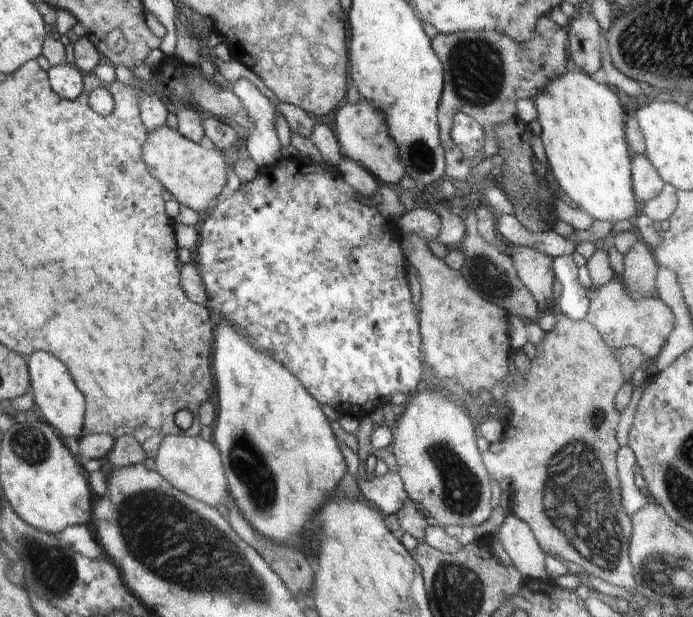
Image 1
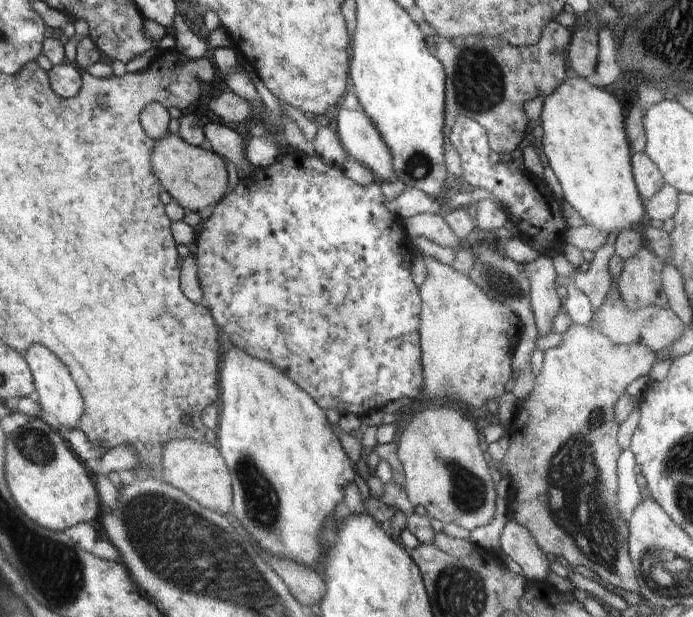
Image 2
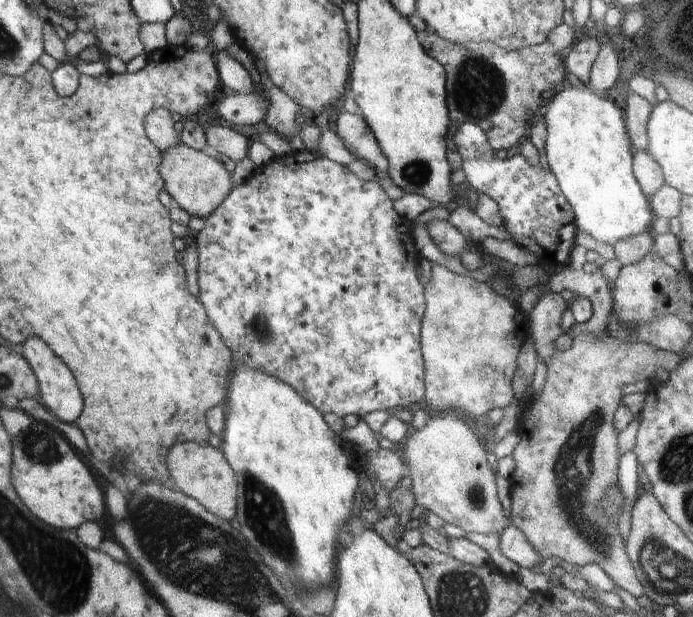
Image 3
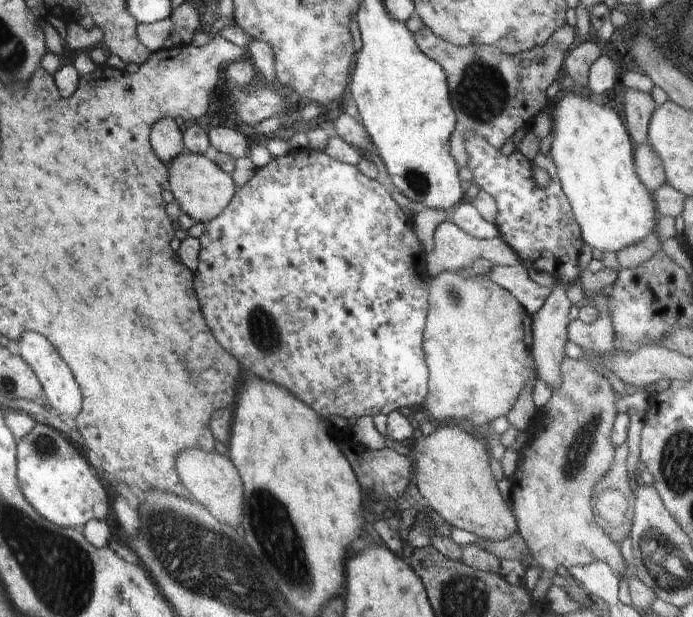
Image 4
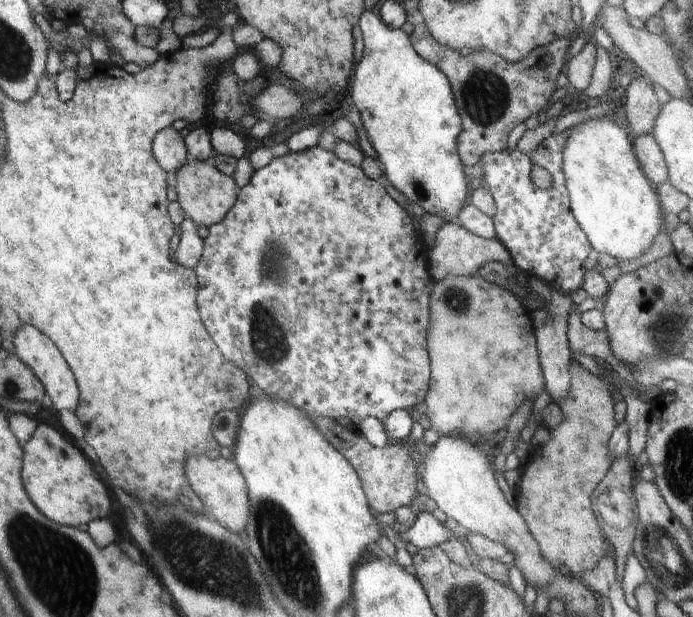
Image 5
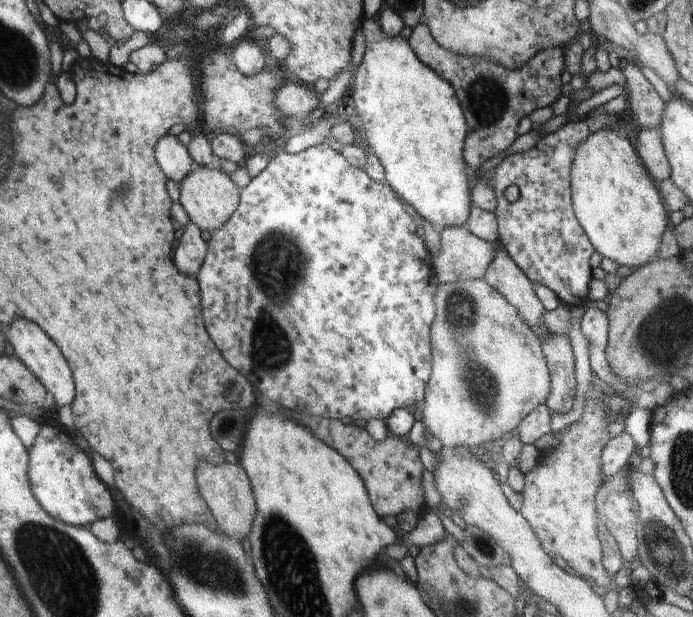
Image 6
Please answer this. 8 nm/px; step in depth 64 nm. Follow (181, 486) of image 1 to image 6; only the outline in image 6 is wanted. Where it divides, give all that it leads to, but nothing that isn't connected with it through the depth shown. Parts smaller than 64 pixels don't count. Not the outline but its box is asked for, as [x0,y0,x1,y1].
[196,462,254,540]

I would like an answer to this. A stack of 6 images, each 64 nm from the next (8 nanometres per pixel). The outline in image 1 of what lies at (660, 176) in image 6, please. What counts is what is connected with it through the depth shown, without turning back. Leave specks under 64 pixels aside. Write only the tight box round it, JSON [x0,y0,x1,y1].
[631,154,665,205]

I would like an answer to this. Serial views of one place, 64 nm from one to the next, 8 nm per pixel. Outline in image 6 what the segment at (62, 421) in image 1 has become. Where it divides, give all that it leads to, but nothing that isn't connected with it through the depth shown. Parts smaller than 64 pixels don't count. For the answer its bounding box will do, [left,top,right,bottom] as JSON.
[8,320,76,406]

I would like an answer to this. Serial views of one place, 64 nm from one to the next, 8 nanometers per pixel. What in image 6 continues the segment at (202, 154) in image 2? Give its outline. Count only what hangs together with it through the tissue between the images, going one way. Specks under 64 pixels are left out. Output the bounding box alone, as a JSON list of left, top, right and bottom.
[179,165,240,233]

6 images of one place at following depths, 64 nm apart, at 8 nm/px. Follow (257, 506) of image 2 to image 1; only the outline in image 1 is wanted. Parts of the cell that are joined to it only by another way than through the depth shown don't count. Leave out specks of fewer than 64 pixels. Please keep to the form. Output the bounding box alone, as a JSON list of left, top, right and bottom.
[212,315,346,548]

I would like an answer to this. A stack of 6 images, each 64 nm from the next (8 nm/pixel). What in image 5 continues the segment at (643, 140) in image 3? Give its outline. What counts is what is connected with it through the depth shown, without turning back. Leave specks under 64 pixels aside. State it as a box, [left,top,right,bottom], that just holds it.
[621,70,662,138]

